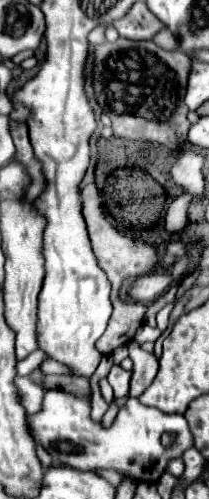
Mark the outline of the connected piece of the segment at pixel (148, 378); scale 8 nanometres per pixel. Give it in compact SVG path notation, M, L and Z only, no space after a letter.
M136 341L128 345L128 351L130 359L134 361L134 371L130 379L130 397L140 397L140 393L154 381L158 373L158 359L154 357L154 353L144 351Z

